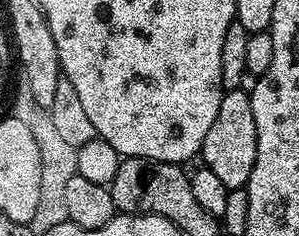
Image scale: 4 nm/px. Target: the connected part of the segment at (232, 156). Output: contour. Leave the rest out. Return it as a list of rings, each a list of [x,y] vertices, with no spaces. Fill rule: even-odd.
[[[239,89],[225,90],[221,96],[219,112],[215,115],[215,124],[211,124],[207,140],[203,140],[201,145],[200,161],[211,172],[215,172],[215,176],[219,176],[219,180],[223,180],[225,187],[231,191],[248,187],[256,155],[257,133],[249,95]]]

